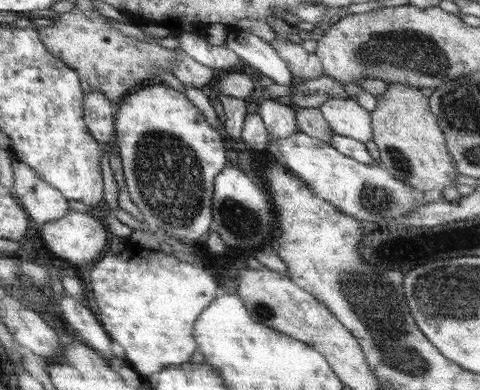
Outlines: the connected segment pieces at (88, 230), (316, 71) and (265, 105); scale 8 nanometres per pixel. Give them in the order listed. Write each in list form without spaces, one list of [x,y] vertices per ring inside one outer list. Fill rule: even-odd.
[[[70,209],[60,220],[41,224],[40,237],[50,252],[54,252],[58,258],[64,258],[76,266],[94,265],[108,248],[108,230],[98,220],[98,214],[95,211],[80,214]]]
[[[276,34],[276,39],[271,42],[280,54],[280,58],[287,62],[293,76],[302,79],[320,78],[326,76],[318,56],[308,53],[304,47],[288,41],[288,36]]]
[[[271,97],[258,105],[257,114],[263,120],[270,137],[288,137],[299,131],[295,118],[295,108],[278,102]]]

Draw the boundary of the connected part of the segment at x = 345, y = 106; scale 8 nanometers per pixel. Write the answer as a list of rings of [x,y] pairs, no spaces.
[[[330,98],[319,109],[335,134],[362,143],[372,141],[371,113],[362,108],[354,98]]]

